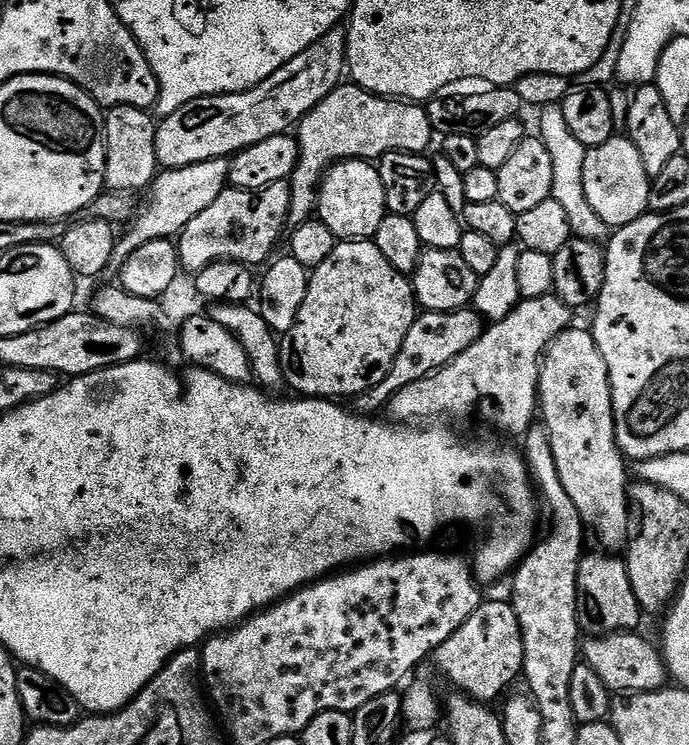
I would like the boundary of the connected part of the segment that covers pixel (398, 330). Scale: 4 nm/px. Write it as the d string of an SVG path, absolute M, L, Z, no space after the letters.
M346 240L337 243L330 258L326 258L322 266L311 269L306 298L302 301L302 310L298 310L298 322L279 337L285 385L304 398L363 396L390 374L390 366L394 366L394 358L398 358L398 350L402 350L402 342L406 342L406 334L417 315L411 279L386 262L375 242Z

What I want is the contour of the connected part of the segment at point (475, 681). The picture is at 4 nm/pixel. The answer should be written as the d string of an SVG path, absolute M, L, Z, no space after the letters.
M507 599L492 600L481 603L478 610L474 610L474 614L470 614L470 618L466 618L466 622L462 622L462 626L458 626L458 630L454 630L454 634L450 634L450 638L446 638L446 642L442 642L442 646L438 646L434 653L434 661L436 660L436 668L449 680L453 685L453 689L459 690L466 696L473 697L481 702L492 702L495 696L500 696L515 680L521 679L524 671L524 647L522 646L522 630L518 626L518 614L512 609L511 603Z

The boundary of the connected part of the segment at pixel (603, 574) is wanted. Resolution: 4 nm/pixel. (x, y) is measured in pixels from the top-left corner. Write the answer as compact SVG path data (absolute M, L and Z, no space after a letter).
M586 554L578 566L578 590L576 591L576 613L581 633L588 636L609 636L615 632L634 632L641 626L642 609L638 598L634 598L634 586L630 586L628 566L616 554Z

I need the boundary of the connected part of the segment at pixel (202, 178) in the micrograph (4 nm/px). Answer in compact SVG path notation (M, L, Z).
M227 159L198 162L194 166L161 171L150 185L152 197L149 198L148 205L133 215L117 239L114 254L108 263L108 272L119 273L126 258L130 258L130 254L134 254L138 246L146 246L146 242L179 237L180 231L190 222L194 222L194 218L198 218L198 214L202 214L206 206L211 206L214 198L218 198L218 194L222 194L227 187L229 187Z

